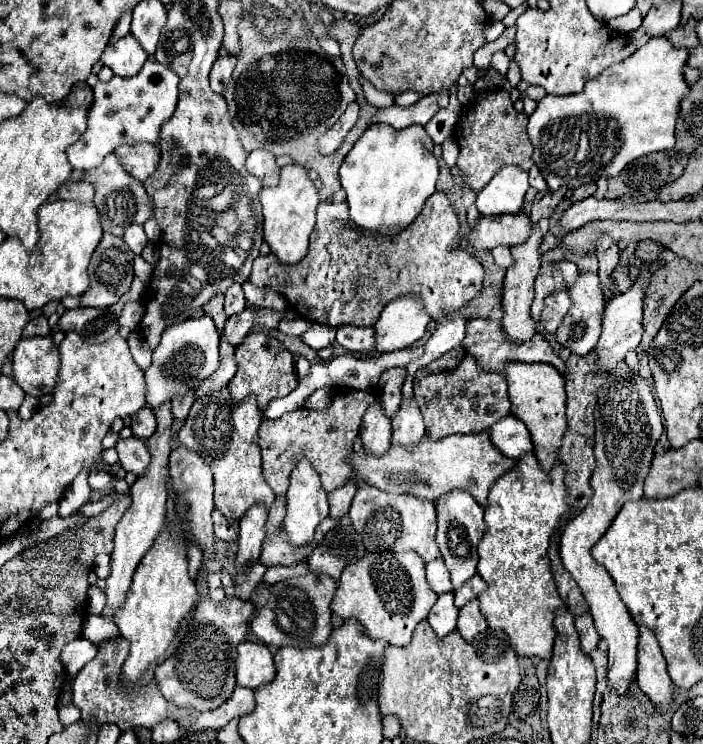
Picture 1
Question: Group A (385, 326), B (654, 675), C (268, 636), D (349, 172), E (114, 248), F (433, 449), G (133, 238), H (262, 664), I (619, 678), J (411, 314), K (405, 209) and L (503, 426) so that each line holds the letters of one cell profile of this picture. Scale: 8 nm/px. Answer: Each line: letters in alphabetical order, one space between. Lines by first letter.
A J
B
C
D K
E
F
G
H
I
L

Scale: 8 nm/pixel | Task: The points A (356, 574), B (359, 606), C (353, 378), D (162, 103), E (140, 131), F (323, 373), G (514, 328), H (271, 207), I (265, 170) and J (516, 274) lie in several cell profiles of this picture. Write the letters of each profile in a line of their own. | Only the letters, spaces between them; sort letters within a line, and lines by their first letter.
A B
C F
D E
G J
H
I

